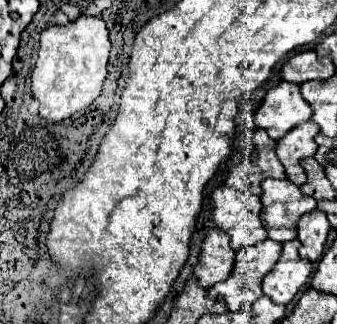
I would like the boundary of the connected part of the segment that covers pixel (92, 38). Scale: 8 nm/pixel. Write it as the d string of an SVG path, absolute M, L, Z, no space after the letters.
M79 16L65 26L49 26L41 32L39 58L31 76L33 96L39 100L39 116L59 122L87 108L99 94L107 76L109 30L99 16Z

